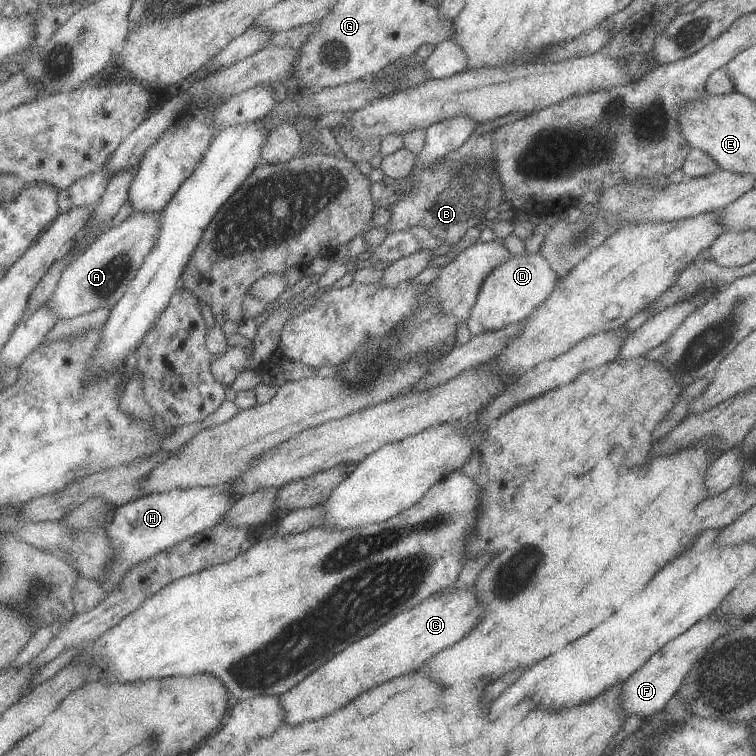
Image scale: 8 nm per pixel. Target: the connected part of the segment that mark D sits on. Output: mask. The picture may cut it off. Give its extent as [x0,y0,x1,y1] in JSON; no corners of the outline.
[467,253,555,336]

